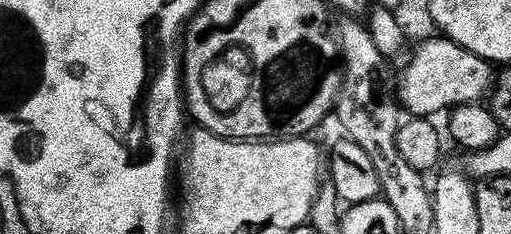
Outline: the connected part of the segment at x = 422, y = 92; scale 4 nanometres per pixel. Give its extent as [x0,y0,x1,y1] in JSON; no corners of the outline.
[395,39,494,118]

